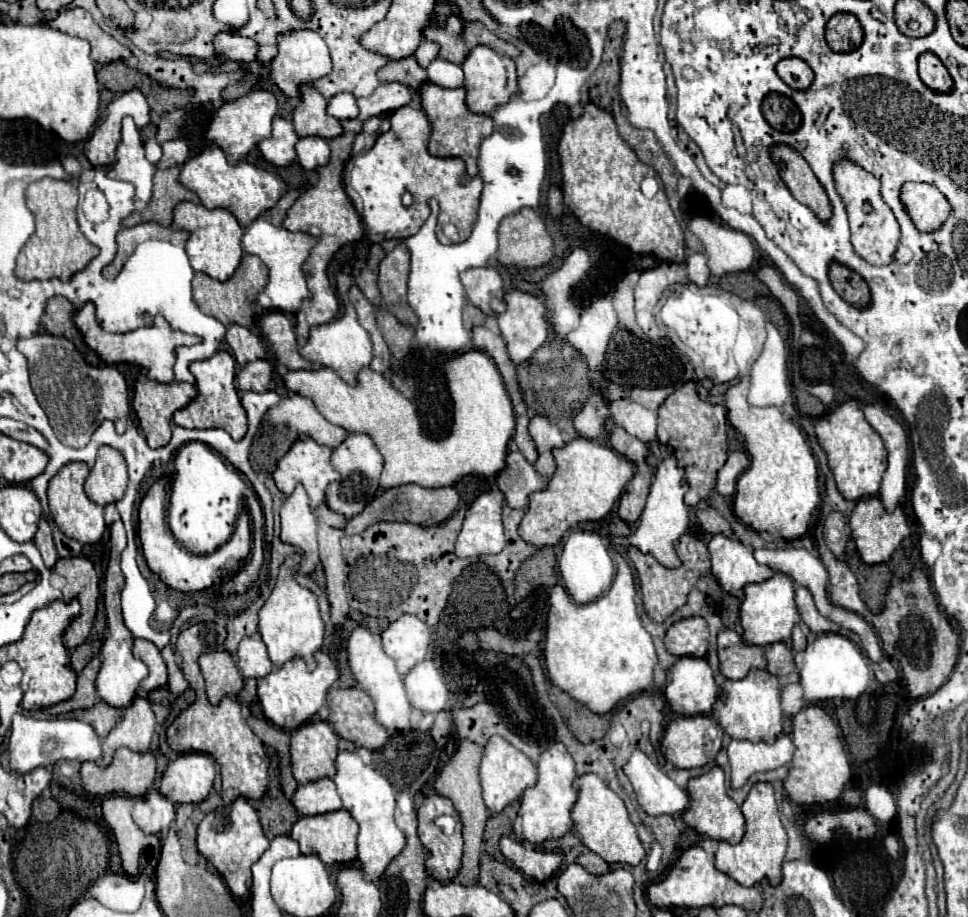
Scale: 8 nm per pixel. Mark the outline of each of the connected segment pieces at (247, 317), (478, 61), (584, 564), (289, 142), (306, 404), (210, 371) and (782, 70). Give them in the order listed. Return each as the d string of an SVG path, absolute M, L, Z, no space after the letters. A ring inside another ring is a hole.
M244 254L240 266L232 274L232 278L226 280L226 282L214 280L214 278L202 274L202 272L194 274L192 298L204 314L220 320L224 326L240 324L244 328L252 328L254 326L254 308L252 306L254 306L258 292L262 292L262 288L266 286L266 280L268 280L268 268L264 266L264 262L258 256Z
M486 46L472 48L462 64L462 70L464 70L466 104L476 114L490 114L496 106L506 104L518 92L518 76L516 76L514 60L500 56L492 48Z
M581 530L572 532L568 536L568 540L562 548L562 556L558 560L564 586L578 604L586 604L586 602L596 600L612 584L612 566L614 566L614 562L612 562L612 556L610 556L608 548L601 552L601 548L598 548L601 547L598 542L602 542L602 538L596 532L591 533Z
M276 116L272 122L272 134L258 142L262 156L272 162L274 166L288 166L296 160L296 146L298 136L294 132L292 122Z
M292 394L292 396L286 396L282 398L274 408L270 408L264 418L262 418L262 428L260 428L260 436L256 438L256 444L254 444L254 450L256 452L250 452L250 464L256 472L264 472L264 474L272 474L276 470L276 460L280 460L284 456L284 452L290 448L286 446L286 440L288 444L292 444L298 436L310 436L314 438L318 444L324 444L328 448L336 448L340 446L348 432L332 422L328 422L314 406L314 402L310 398L304 398L300 394ZM268 456L274 460L274 462L268 462Z
M218 350L214 356L192 362L190 372L196 378L198 396L182 410L174 412L174 424L182 428L222 428L234 440L240 440L246 434L246 412L240 404L238 390L234 386L236 376L236 362L228 350Z
M784 58L776 64L778 76L790 86L790 88L808 88L814 80L814 72L810 72L810 66L800 58ZM786 64L794 64L786 68Z

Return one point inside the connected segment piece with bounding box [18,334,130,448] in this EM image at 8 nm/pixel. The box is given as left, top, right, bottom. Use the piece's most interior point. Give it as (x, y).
(76, 396)

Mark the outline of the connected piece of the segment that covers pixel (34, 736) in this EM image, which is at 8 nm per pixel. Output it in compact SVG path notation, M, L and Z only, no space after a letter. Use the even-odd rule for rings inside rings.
M16 714L12 718L12 732L8 738L10 768L18 774L26 774L38 766L50 768L60 760L78 760L78 762L96 762L102 758L100 738L94 728L82 720L62 718L62 720L38 720L32 716ZM48 742L54 742L48 746Z

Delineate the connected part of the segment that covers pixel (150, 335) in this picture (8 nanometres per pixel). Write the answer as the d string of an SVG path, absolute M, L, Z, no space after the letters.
M90 302L84 304L82 310L76 310L74 324L82 332L88 348L94 350L106 364L130 362L130 364L142 366L142 368L148 370L148 378L150 380L158 380L158 382L172 382L172 378L174 378L174 374L172 374L174 348L178 344L186 344L186 346L198 344L198 340L200 340L198 336L190 336L190 334L184 334L180 330L172 330L170 324L162 316L156 316L154 326L150 326L150 328L138 328L138 330L126 332L126 334L108 334L108 332L102 332L102 328L96 322L96 316L94 316L94 306Z

